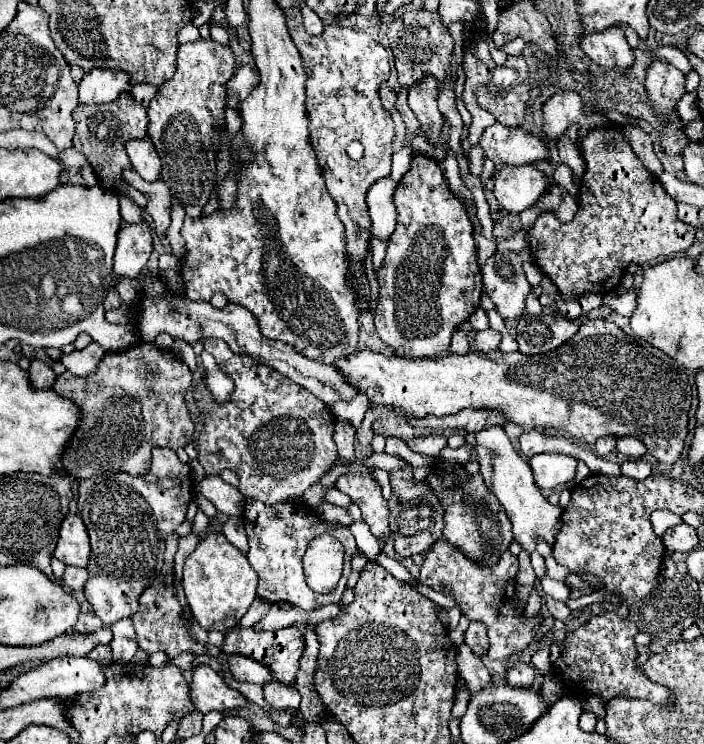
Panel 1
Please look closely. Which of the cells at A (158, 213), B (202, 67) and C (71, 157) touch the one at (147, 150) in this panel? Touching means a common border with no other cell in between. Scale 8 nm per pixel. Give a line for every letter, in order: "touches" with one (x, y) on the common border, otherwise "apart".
A: touches (142, 177)
B: touches (156, 153)
C: apart

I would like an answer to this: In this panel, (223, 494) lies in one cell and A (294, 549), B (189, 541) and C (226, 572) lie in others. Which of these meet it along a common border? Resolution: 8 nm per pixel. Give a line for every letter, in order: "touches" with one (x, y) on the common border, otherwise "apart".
A: touches (243, 506)
B: apart
C: apart

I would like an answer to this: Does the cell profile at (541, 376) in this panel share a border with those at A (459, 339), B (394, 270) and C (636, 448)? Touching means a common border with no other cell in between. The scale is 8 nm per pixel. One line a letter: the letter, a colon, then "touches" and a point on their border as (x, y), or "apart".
A: touches (459, 354)
B: touches (421, 357)
C: touches (635, 436)

